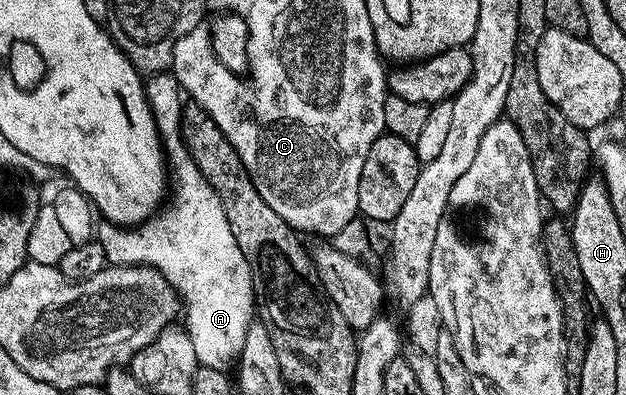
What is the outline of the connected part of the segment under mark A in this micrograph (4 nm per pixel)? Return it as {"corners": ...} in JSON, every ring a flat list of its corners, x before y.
{"corners":[[157,71,155,75,145,76,144,82,146,98,150,101,158,134,162,136,166,158,172,168,172,190,165,206,145,223,127,229,116,223,103,222,97,228,96,240,103,246,107,264,156,268,178,292,184,319,186,315,184,330,191,337,198,366,229,372,244,349,248,325,256,319,254,272,244,253,240,253,240,245,228,225,218,191,212,189,204,173,200,173,182,139,183,89,174,72]]}

